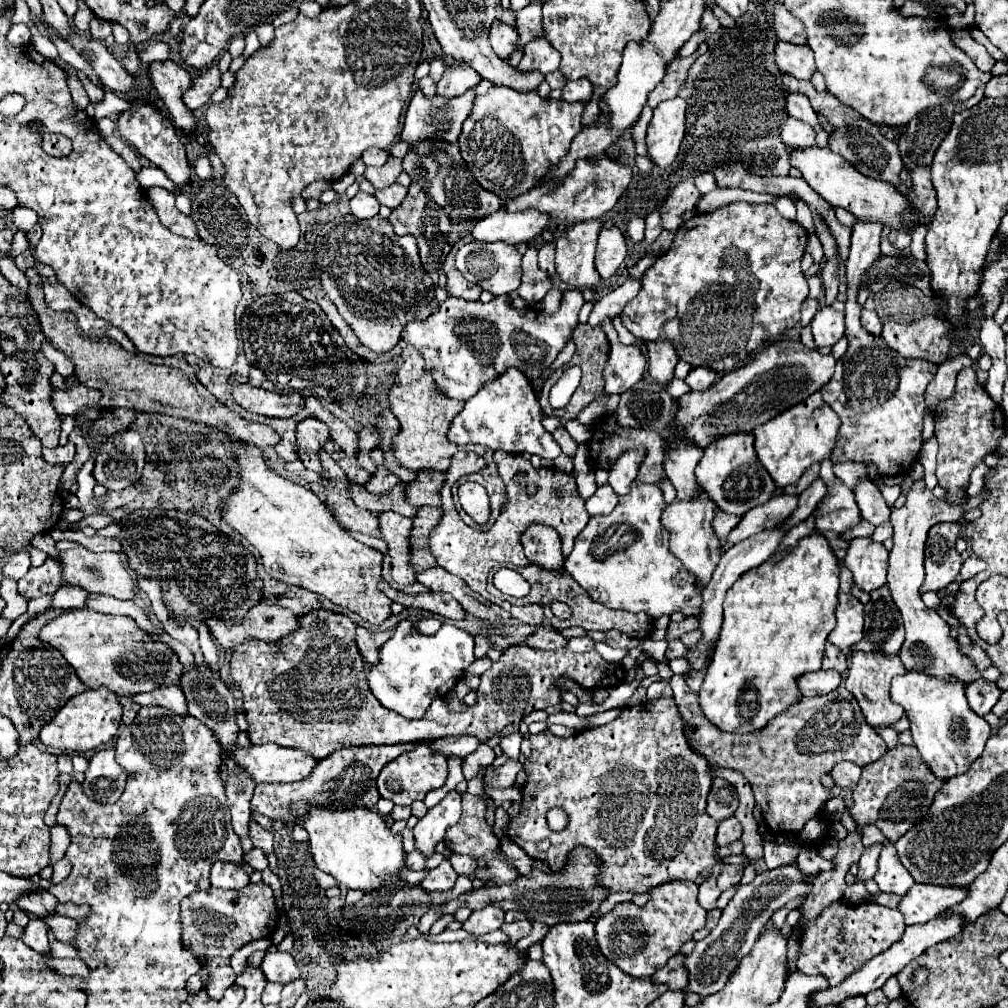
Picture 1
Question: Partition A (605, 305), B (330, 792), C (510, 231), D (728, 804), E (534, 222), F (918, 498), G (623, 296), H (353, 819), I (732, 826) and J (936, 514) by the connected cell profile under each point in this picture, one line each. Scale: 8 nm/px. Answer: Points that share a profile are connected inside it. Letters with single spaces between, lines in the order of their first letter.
A G
B
C E
D
F J
H
I

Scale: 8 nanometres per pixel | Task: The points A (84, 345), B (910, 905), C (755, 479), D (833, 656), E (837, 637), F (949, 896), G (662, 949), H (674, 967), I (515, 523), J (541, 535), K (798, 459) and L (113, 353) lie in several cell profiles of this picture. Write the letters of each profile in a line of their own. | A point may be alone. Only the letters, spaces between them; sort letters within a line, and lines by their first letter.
A L
B F
C
D
E
G
H
I
J
K

